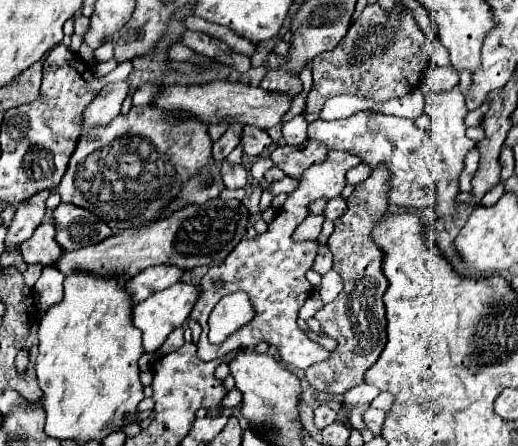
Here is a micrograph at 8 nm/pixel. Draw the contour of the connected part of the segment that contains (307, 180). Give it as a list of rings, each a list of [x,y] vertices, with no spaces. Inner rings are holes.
[[[330,151],[328,159],[324,163],[308,167],[304,171],[298,187],[290,193],[288,201],[282,205],[276,219],[268,225],[266,233],[258,235],[254,241],[242,239],[234,247],[234,251],[226,257],[224,263],[208,269],[208,273],[200,281],[200,287],[204,287],[202,297],[190,313],[190,319],[198,321],[202,327],[200,341],[196,343],[200,359],[212,361],[212,359],[218,359],[240,347],[254,349],[260,341],[266,341],[266,343],[278,347],[280,359],[298,369],[308,369],[312,363],[324,361],[330,355],[318,343],[310,341],[302,333],[302,329],[296,325],[298,309],[304,305],[304,301],[314,291],[306,279],[306,271],[314,263],[314,255],[318,253],[318,241],[294,241],[292,233],[310,215],[308,205],[312,201],[324,199],[324,197],[332,199],[342,193],[342,189],[346,187],[346,171],[356,167],[358,163],[360,163],[360,159],[352,153]],[[234,291],[246,291],[250,295],[250,301],[254,305],[254,319],[250,323],[246,323],[244,327],[240,327],[236,333],[232,333],[224,343],[212,345],[206,337],[208,335],[208,315],[224,295],[230,295]]]

